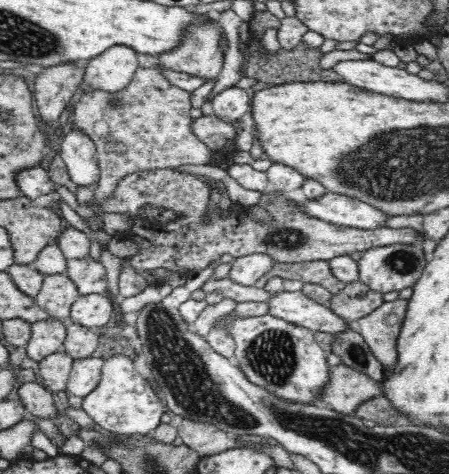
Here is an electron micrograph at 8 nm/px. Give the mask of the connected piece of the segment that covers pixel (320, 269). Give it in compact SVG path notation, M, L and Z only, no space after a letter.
M327 261L276 263L270 274L266 274L254 282L254 287L263 288L272 276L280 276L280 278L288 278L288 280L300 280L303 283L320 284L333 295L338 294L346 286L344 281L334 277Z

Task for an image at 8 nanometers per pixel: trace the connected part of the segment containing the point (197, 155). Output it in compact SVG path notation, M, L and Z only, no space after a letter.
M139 66L126 88L122 88L118 92L106 92L96 88L96 90L84 93L73 106L72 129L83 132L85 136L94 141L94 146L97 148L96 159L99 162L100 176L93 198L86 207L93 211L93 218L97 222L99 231L105 232L103 216L106 212L101 209L103 207L101 204L114 194L118 183L125 176L138 171L210 162L210 149L191 132L193 119L190 117L190 110L192 110L190 93L171 84L163 74L162 66L156 68Z

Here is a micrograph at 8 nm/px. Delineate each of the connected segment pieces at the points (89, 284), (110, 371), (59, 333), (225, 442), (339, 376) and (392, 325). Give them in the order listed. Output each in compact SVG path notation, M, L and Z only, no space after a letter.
M90 255L67 259L66 275L74 281L81 295L101 295L108 290L107 272L104 266Z
M116 353L104 361L98 386L83 397L84 409L94 422L109 434L133 434L148 436L160 424L164 404L157 395L155 385L140 375L133 365L134 359Z
M56 318L31 323L31 337L26 347L27 356L37 361L44 356L63 351L67 321Z
M184 418L177 427L177 435L184 445L196 451L200 457L212 456L236 447L236 439L230 438L227 432L209 422Z
M344 363L330 366L330 382L321 394L322 404L342 414L351 415L367 400L384 395L381 383Z
M398 298L384 301L374 312L359 318L354 326L368 343L372 355L390 373L397 365L397 340L400 334L409 300Z

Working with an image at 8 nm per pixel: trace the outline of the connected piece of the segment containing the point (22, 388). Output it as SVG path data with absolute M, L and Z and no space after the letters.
M26 382L18 385L16 390L18 391L19 399L32 415L50 421L60 416L54 404L52 393L40 383Z

